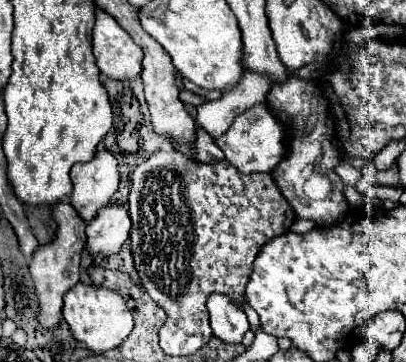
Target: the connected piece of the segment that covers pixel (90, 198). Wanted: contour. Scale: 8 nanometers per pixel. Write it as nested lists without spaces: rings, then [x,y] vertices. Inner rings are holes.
[[[100,148],[90,162],[72,166],[70,202],[84,222],[90,222],[98,210],[106,208],[120,186],[118,160],[106,148]]]

